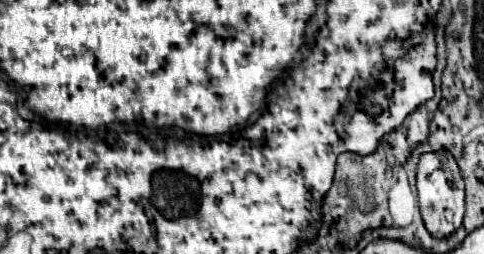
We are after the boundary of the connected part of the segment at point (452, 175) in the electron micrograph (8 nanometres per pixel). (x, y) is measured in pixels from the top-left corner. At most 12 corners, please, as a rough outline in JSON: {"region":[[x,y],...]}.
{"region":[[449,151],[417,163],[421,215],[431,235],[461,227],[465,187]]}

